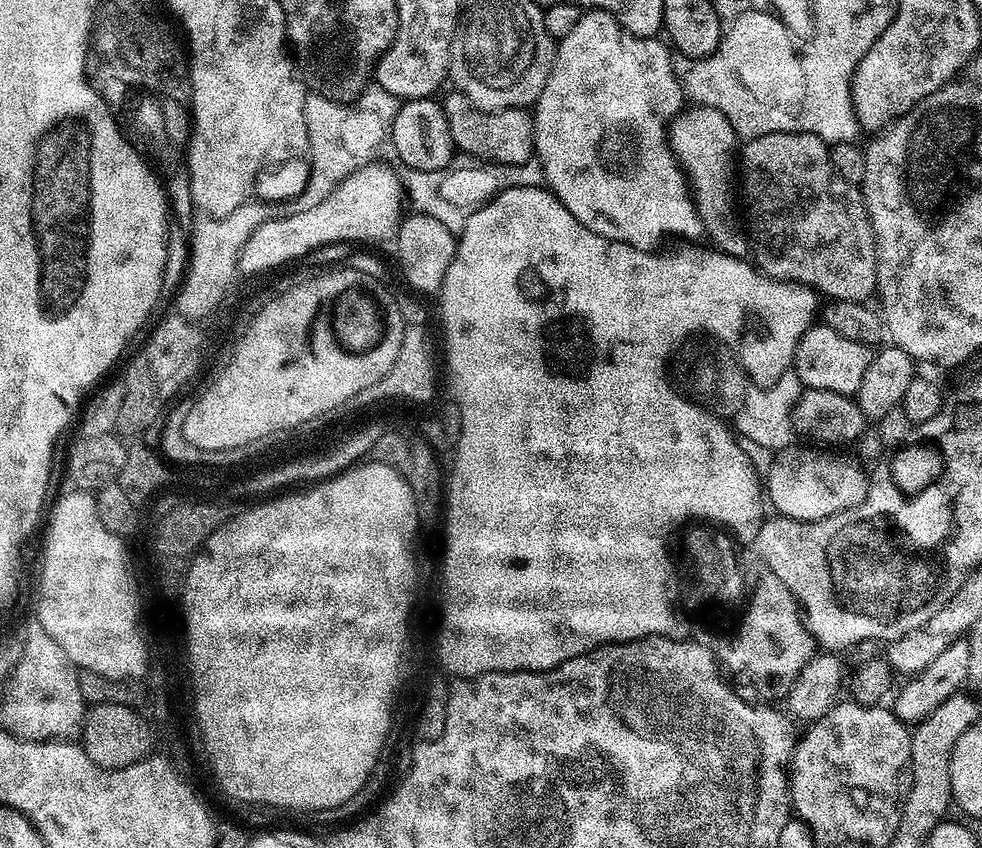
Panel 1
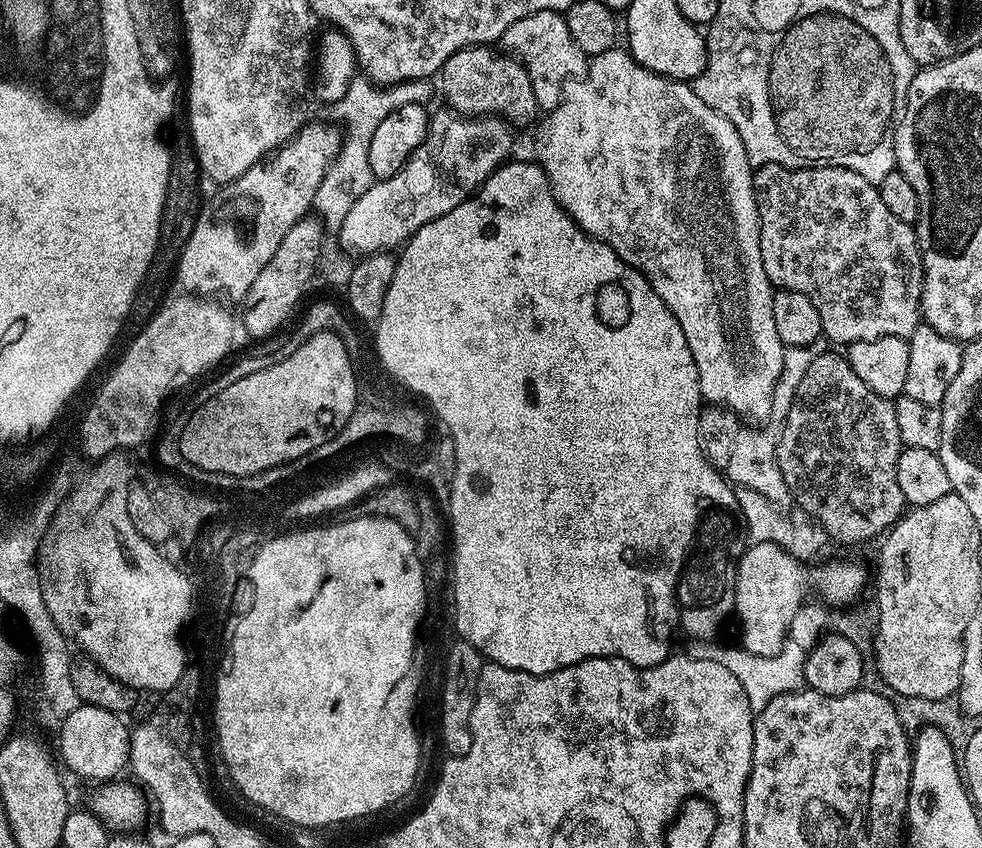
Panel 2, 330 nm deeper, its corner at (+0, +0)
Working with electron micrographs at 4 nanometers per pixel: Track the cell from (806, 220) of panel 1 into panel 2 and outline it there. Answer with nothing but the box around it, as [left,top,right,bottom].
[752,164,924,346]

